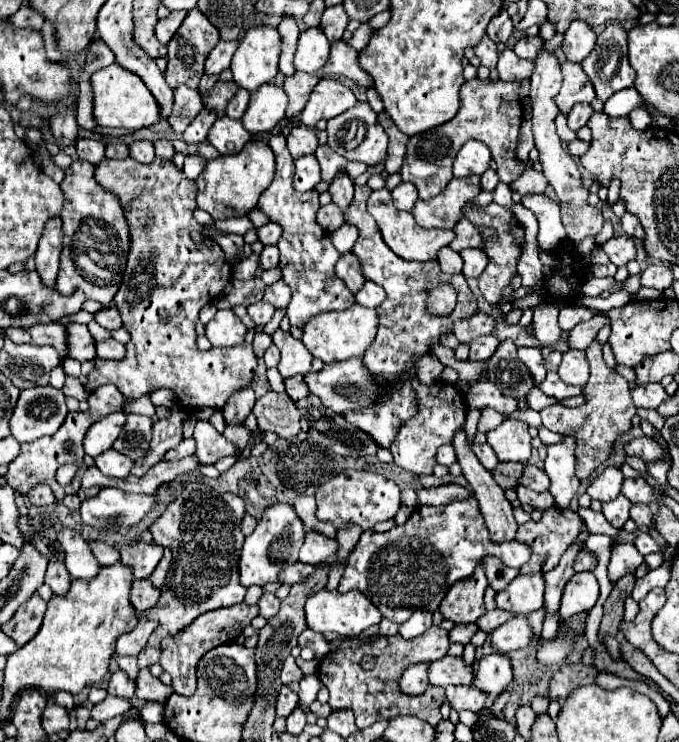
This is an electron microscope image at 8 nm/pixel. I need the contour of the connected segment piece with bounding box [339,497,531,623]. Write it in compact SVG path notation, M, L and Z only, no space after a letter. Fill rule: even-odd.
M475 497L465 501L453 501L441 507L421 505L403 523L387 533L377 533L373 529L363 531L361 551L353 551L347 559L345 577L339 581L339 591L347 593L351 589L361 591L381 615L393 623L403 623L413 611L437 611L449 587L469 577L483 557L495 555L509 567L523 567L529 561L529 547L521 541L493 543L485 521L481 517Z

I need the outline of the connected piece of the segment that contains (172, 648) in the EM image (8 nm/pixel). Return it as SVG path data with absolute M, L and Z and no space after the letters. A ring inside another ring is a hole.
M237 603L233 607L223 607L217 611L209 611L205 615L199 615L189 627L185 627L185 631L173 639L165 639L161 649L161 667L171 675L171 687L175 689L175 693L179 695L193 695L195 691L195 667L199 663L199 659L213 647L235 641L243 629L251 623L251 619L257 615L257 607L253 605L245 605L245 603Z

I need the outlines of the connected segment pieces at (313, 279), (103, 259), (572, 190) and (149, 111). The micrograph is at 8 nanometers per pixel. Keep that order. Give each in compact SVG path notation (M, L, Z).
M275 133L269 139L269 147L277 157L277 171L271 185L259 197L259 209L269 215L271 221L277 221L283 227L283 235L277 243L281 251L281 279L291 287L291 301L287 307L287 317L293 327L303 327L309 317L321 311L339 311L347 309L355 303L355 295L337 279L335 263L341 253L331 245L327 233L317 225L315 215L319 211L319 193L297 193L291 185L291 177L295 171L293 157L287 151L285 135Z
M73 161L65 169L65 179L61 181L61 191L65 197L61 211L65 237L55 287L61 295L71 295L75 289L83 289L87 299L111 305L125 273L129 253L129 229L117 197L101 189L93 175L95 165L89 165L85 161Z
M547 43L541 47L537 59L535 59L535 69L531 75L531 103L533 103L533 137L535 137L535 147L539 149L539 161L543 165L543 173L549 181L549 185L553 185L557 197L559 197L559 205L561 205L561 219L563 219L563 227L567 231L567 239L571 239L573 243L585 239L585 237L595 237L601 227L603 227L603 215L599 211L599 207L591 207L587 203L589 191L581 185L581 175L579 169L573 161L573 157L561 147L561 139L555 131L555 117L559 113L557 105L555 105L555 95L561 89L561 69L559 69L559 61L555 57L555 51L551 51L547 47Z
M113 63L91 77L93 83L93 115L97 125L101 127L125 127L125 129L141 129L161 121L161 107L157 107L157 99L145 87L145 83L131 71Z

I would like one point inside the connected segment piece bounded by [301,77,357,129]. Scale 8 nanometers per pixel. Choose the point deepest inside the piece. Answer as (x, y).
(330, 98)

